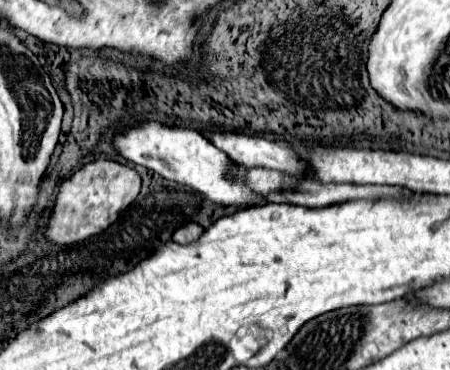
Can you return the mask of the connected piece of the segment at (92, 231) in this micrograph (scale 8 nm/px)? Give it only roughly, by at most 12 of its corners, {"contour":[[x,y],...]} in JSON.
{"contour":[[115,161],[69,177],[47,227],[77,243],[105,231],[139,195]]}

